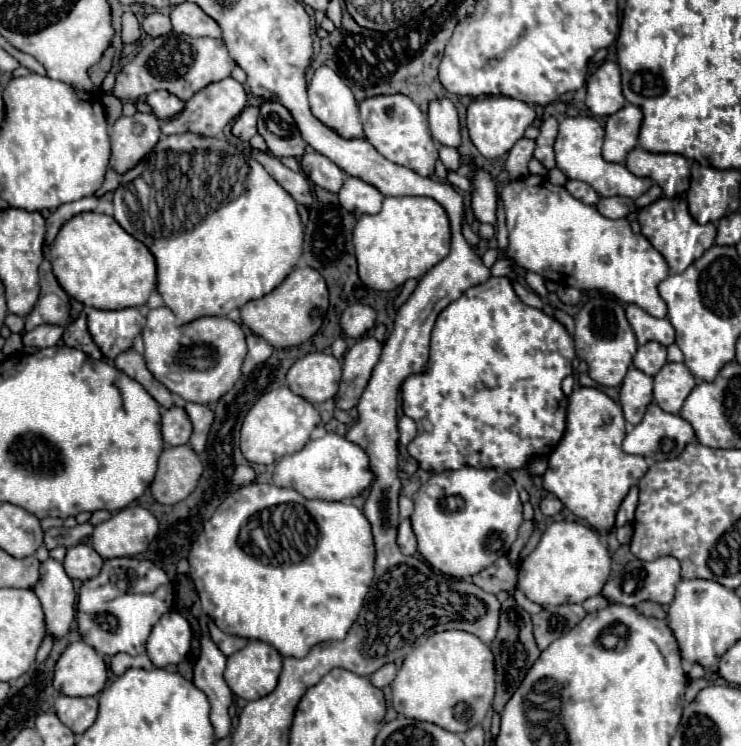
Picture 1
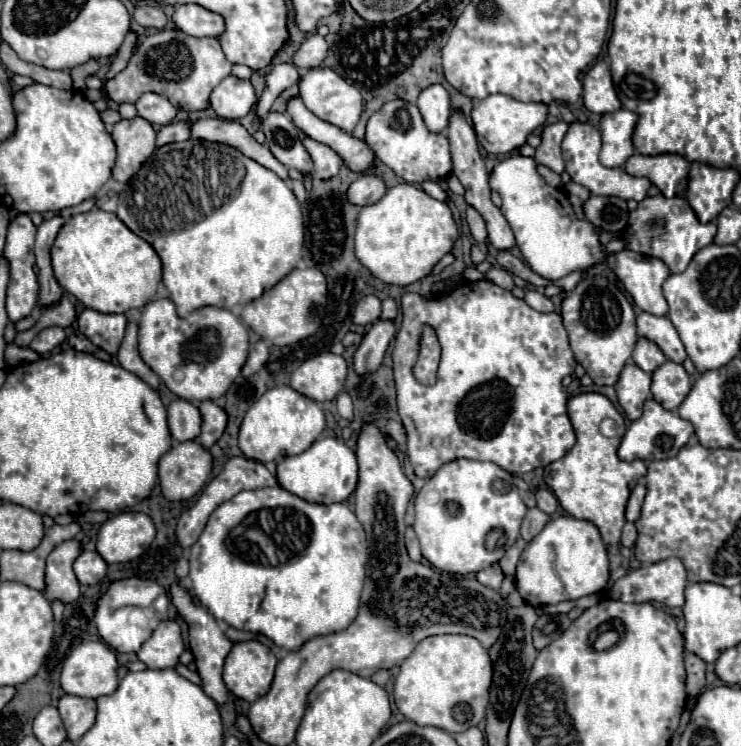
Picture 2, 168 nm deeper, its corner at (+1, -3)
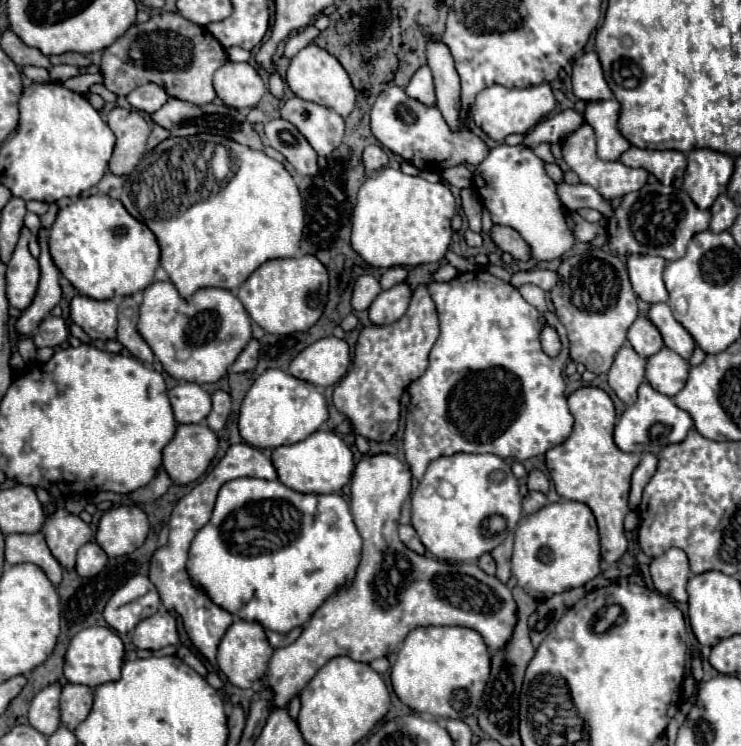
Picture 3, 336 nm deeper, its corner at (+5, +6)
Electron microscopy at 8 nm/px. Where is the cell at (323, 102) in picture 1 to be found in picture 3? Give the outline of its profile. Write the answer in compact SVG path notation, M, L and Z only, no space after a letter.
M309 44L297 56L293 56L287 68L287 84L295 96L321 104L325 108L333 108L333 112L337 112L343 118L349 116L349 112L353 112L357 100L357 90L353 88L349 74L343 70L337 58L333 58L327 50L319 48L317 44Z

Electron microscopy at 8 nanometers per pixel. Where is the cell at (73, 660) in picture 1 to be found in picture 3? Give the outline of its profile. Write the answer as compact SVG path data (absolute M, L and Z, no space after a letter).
M105 626L85 628L85 630L81 630L79 634L75 634L75 636L71 638L71 644L69 644L67 654L65 654L63 672L65 672L65 678L67 678L69 682L95 688L95 686L99 686L99 684L119 680L123 656L125 656L123 642L121 642L121 638L117 636L115 630L105 628Z

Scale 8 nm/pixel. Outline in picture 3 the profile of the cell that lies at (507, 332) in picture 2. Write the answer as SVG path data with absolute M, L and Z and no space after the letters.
M475 270L461 272L451 282L431 282L427 288L439 314L441 332L431 348L429 368L423 376L407 386L409 424L405 424L403 448L413 476L421 480L429 462L457 452L489 452L501 458L515 458L523 462L563 444L573 430L573 416L567 408L563 382L563 366L571 362L569 338L559 318L553 312L545 312L547 322L559 332L563 342L561 354L557 358L549 358L539 344L541 314L535 306L525 302L515 286L491 276L485 270Z

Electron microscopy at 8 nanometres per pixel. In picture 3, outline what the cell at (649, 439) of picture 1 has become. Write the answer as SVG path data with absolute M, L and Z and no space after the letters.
M643 382L639 386L637 402L623 412L623 416L619 418L619 422L615 426L615 444L623 452L653 452L653 454L657 454L665 446L685 440L691 426L693 426L691 416L685 410L677 408L673 398L653 390L649 382Z

